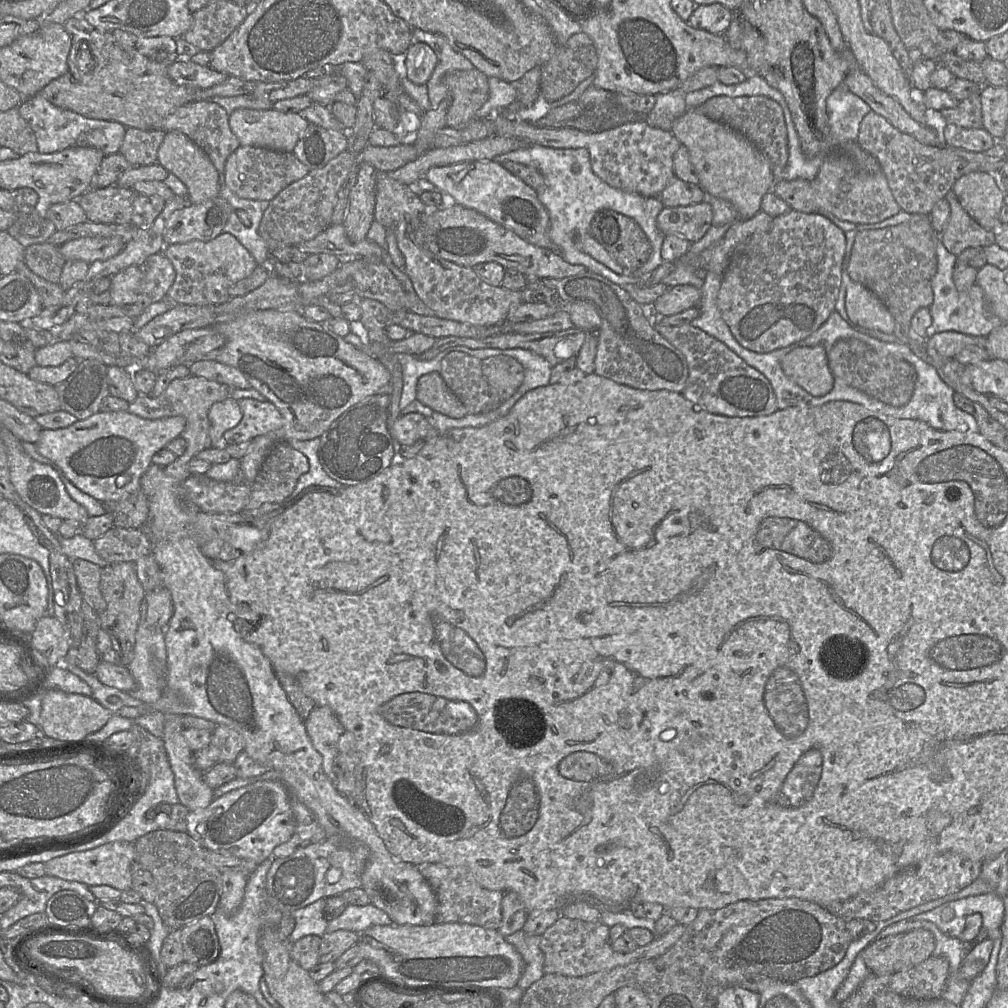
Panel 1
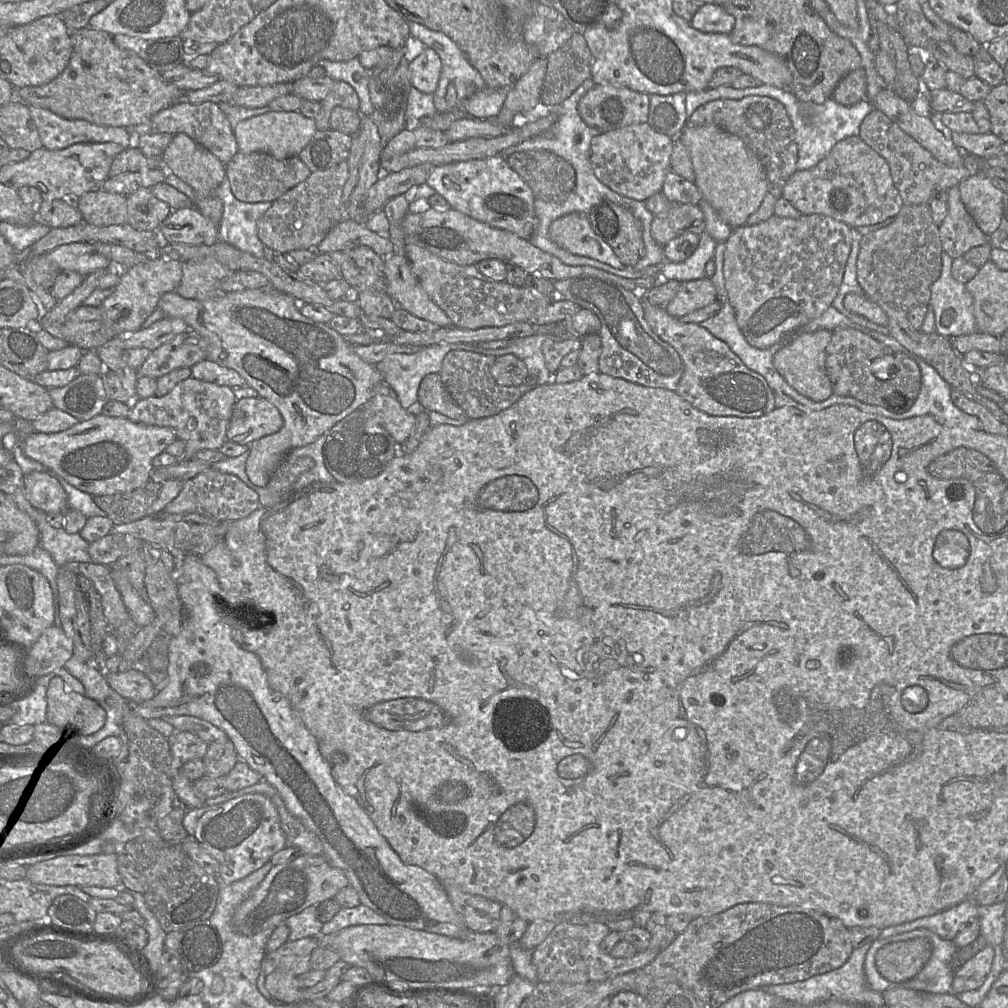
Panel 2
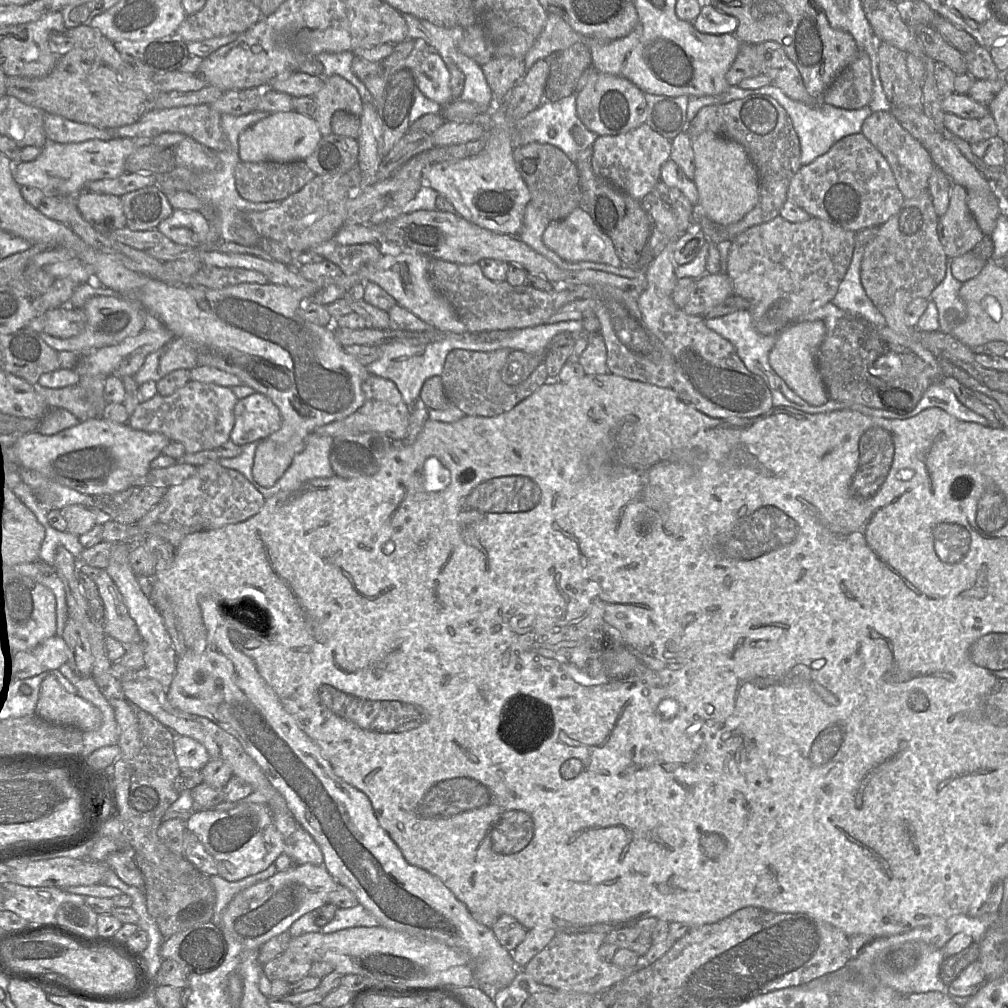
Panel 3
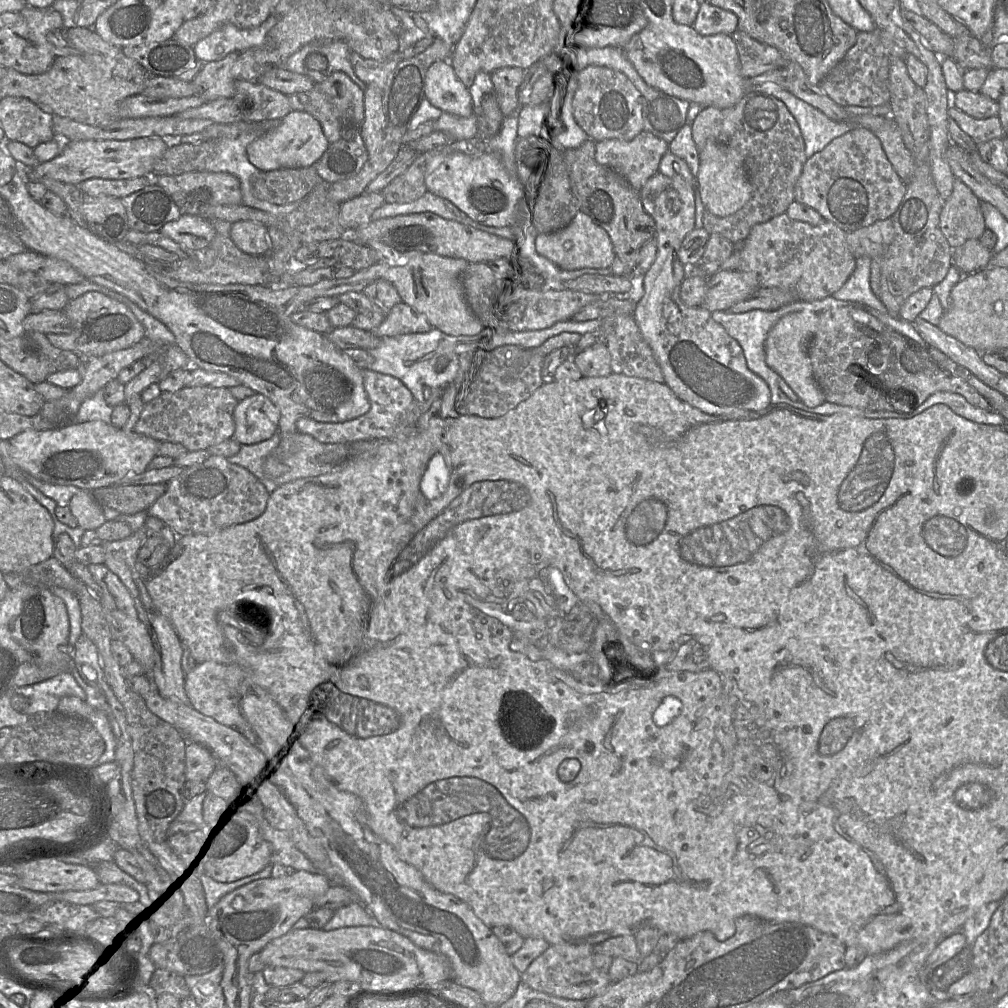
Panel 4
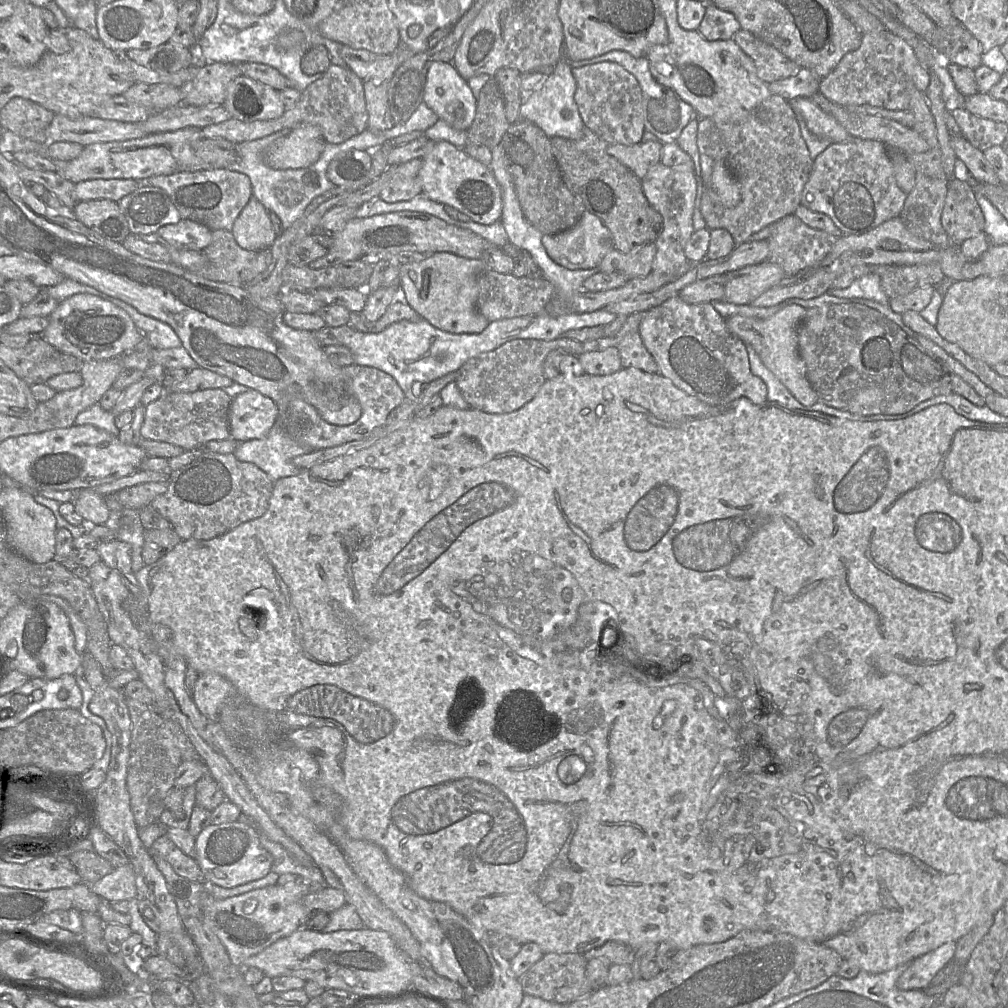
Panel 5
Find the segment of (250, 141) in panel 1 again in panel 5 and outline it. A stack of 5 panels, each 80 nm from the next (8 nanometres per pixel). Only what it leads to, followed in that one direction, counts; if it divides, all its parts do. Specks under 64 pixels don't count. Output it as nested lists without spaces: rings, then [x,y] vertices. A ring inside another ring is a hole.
[[[302,124],[268,145],[262,159],[273,169],[306,168],[319,159],[325,143],[318,126]]]

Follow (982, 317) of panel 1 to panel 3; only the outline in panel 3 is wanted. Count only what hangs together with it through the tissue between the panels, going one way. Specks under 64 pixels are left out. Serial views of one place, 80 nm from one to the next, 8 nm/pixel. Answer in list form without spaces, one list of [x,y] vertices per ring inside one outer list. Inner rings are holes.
[[[951,260],[946,263],[946,274],[943,281],[932,291],[932,300],[938,309],[939,331],[951,334],[966,317],[966,306],[959,297],[962,282],[952,275]]]

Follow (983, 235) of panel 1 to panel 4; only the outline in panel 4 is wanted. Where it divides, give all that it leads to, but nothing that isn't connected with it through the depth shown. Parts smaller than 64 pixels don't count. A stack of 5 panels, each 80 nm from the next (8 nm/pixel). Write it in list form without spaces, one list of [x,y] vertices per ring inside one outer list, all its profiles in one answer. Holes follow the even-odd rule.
[[[954,180],[939,220],[940,230],[953,250],[968,240],[979,239],[986,230],[980,203],[964,183]]]

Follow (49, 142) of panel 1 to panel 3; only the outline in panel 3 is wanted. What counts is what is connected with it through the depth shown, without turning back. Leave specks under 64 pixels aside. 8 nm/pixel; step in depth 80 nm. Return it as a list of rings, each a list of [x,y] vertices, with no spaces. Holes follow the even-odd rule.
[[[50,113],[44,115],[44,131],[48,141],[56,143],[80,143],[92,139],[111,140],[115,138],[113,129],[74,122]]]

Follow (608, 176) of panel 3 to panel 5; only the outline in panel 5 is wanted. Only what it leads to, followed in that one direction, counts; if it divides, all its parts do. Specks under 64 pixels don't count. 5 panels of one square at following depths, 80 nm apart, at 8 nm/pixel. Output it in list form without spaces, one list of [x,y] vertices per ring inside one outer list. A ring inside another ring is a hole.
[[[659,140],[634,145],[610,144],[607,152],[643,179],[649,168],[660,162],[663,143]]]

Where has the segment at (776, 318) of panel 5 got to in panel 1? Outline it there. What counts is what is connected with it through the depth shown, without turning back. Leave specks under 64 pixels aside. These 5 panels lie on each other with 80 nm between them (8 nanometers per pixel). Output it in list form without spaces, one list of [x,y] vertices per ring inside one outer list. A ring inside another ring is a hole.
[[[821,344],[793,349],[782,358],[781,366],[787,377],[812,396],[824,396],[833,388],[834,377]]]

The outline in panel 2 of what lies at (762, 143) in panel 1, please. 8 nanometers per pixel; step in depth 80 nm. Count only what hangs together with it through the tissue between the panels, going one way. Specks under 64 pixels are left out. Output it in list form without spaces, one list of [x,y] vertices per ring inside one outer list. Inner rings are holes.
[[[751,95],[742,99],[717,99],[699,106],[688,118],[690,126],[715,125],[724,131],[740,137],[758,156],[767,175],[767,193],[756,212],[751,214],[745,225],[755,225],[766,221],[774,214],[775,204],[782,196],[788,179],[797,171],[798,146],[795,130],[784,105],[778,100]]]

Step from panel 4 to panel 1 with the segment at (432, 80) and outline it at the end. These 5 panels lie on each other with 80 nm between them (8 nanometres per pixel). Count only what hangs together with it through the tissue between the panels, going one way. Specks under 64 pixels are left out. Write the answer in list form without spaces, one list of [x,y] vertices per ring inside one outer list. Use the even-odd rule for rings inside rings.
[[[412,44],[405,55],[408,79],[416,85],[426,85],[437,61],[436,53],[427,44]]]

